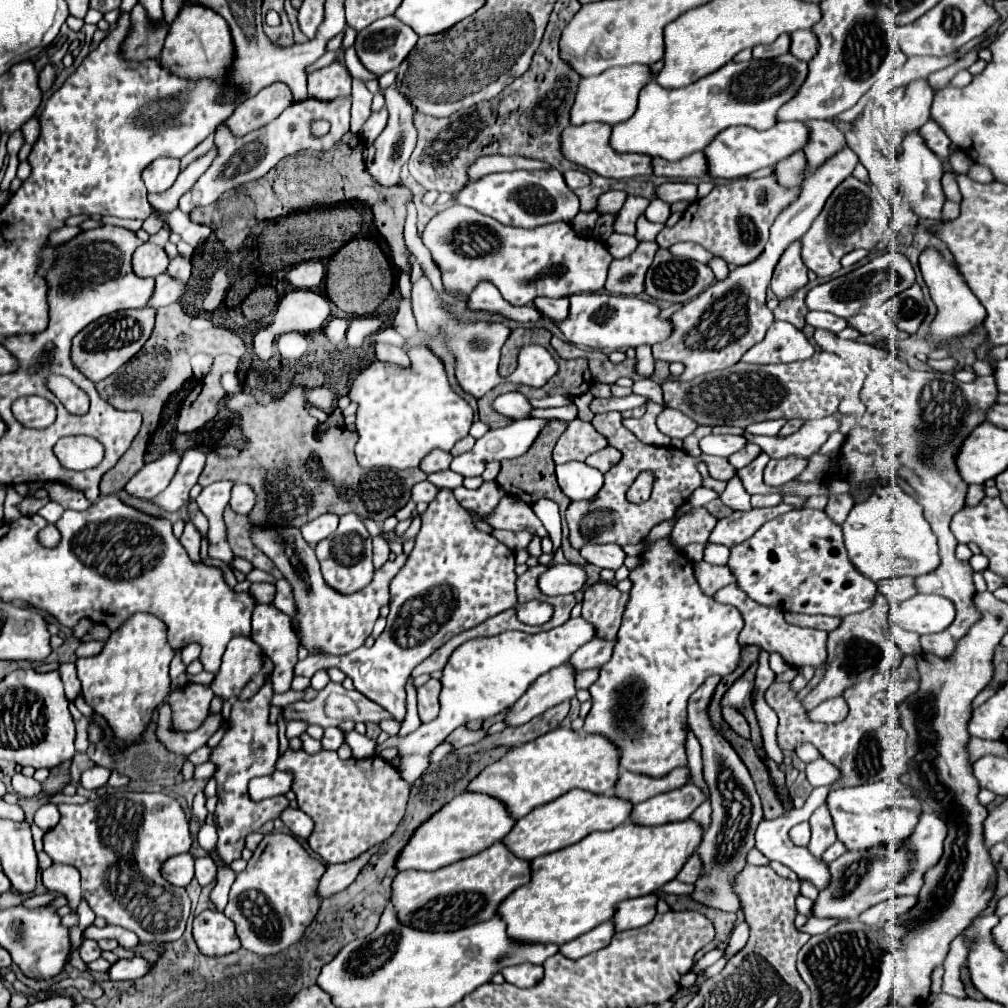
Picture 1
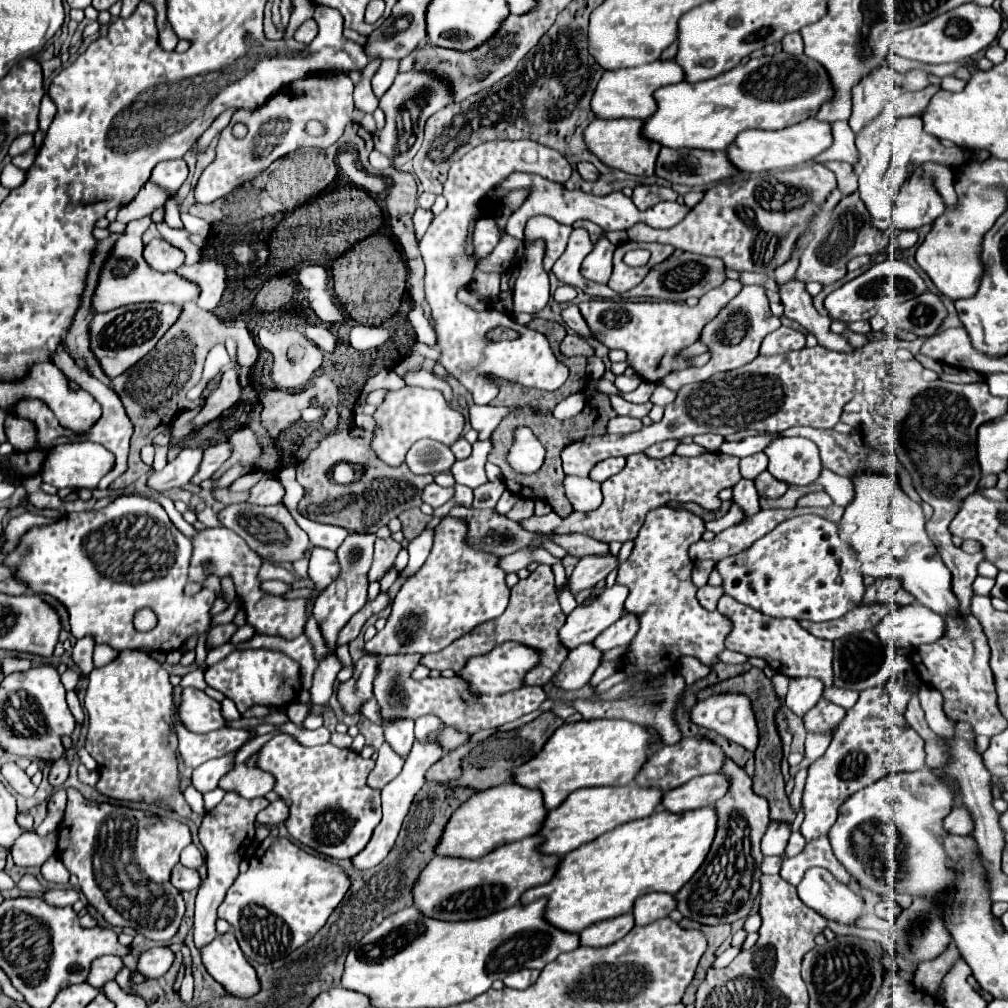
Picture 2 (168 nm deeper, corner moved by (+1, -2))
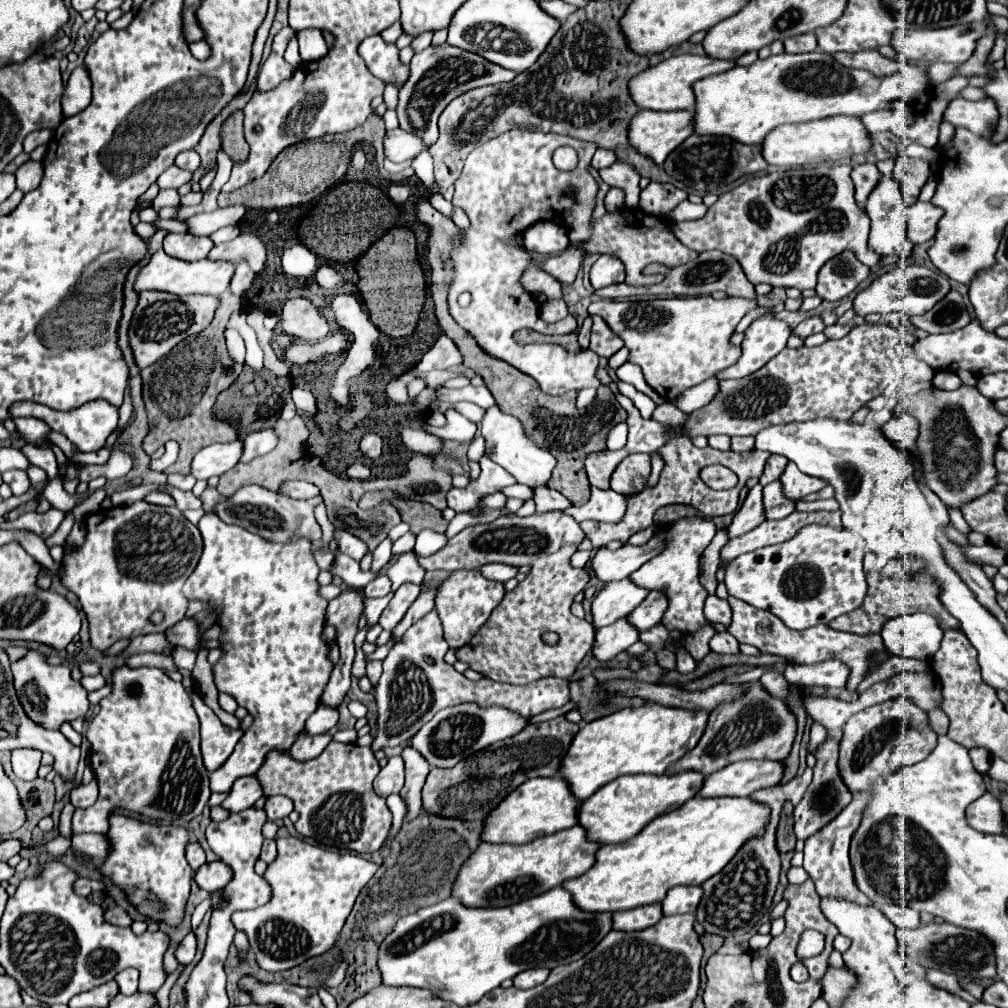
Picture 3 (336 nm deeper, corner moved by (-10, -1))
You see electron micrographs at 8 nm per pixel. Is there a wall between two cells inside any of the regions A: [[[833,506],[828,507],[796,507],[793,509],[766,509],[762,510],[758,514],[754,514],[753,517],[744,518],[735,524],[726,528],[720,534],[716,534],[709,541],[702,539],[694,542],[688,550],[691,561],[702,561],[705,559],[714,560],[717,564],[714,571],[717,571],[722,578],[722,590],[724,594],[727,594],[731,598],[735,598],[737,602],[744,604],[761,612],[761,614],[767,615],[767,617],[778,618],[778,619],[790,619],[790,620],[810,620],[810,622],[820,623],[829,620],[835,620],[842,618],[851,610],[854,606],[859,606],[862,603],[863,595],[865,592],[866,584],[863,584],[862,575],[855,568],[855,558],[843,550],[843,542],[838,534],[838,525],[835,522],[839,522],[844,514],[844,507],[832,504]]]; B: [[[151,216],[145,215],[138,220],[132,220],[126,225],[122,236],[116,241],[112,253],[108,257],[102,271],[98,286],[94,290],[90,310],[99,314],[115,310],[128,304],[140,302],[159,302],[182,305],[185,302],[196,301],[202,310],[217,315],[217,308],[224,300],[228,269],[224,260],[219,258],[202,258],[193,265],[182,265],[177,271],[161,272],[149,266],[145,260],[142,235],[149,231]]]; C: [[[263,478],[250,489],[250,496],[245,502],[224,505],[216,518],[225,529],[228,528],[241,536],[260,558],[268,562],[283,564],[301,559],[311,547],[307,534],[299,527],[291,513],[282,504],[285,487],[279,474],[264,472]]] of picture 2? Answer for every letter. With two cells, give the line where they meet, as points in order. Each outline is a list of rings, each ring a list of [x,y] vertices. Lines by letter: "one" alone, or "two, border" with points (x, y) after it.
A: two, border (834, 522), (812, 513), (790, 517), (756, 539), (742, 552), (723, 557), (716, 563)
B: two, border (175, 273), (191, 279), (198, 285), (200, 293), (196, 300)
C: two, border (245, 501), (262, 505), (281, 503)

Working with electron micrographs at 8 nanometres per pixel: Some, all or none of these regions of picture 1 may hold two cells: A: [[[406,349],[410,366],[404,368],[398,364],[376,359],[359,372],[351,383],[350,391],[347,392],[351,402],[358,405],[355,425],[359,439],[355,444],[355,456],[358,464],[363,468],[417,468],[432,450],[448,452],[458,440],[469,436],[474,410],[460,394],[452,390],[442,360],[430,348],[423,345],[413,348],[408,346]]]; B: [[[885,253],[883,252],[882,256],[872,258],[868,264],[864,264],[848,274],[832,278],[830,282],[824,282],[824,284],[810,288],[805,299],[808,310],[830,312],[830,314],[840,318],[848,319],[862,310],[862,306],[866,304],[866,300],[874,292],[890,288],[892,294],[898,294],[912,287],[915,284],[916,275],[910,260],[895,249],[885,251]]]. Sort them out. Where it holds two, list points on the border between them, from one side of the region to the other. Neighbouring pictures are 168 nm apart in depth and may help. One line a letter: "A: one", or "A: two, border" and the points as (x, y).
A: one
B: one

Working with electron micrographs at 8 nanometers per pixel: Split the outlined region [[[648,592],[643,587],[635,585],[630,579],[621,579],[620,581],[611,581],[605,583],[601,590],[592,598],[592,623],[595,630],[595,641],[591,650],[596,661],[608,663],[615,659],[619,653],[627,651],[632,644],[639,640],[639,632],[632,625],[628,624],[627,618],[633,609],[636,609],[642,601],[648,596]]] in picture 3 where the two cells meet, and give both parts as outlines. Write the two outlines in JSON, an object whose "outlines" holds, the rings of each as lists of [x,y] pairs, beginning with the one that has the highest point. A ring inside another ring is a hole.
{"outlines":[[[[630,579],[605,583],[592,598],[592,623],[594,630],[612,625],[621,618],[628,618],[648,596],[643,587],[635,585]]],[[[621,618],[612,625],[595,630],[591,655],[600,663],[608,663],[638,640],[639,632],[636,628],[628,624],[627,618]]]]}

